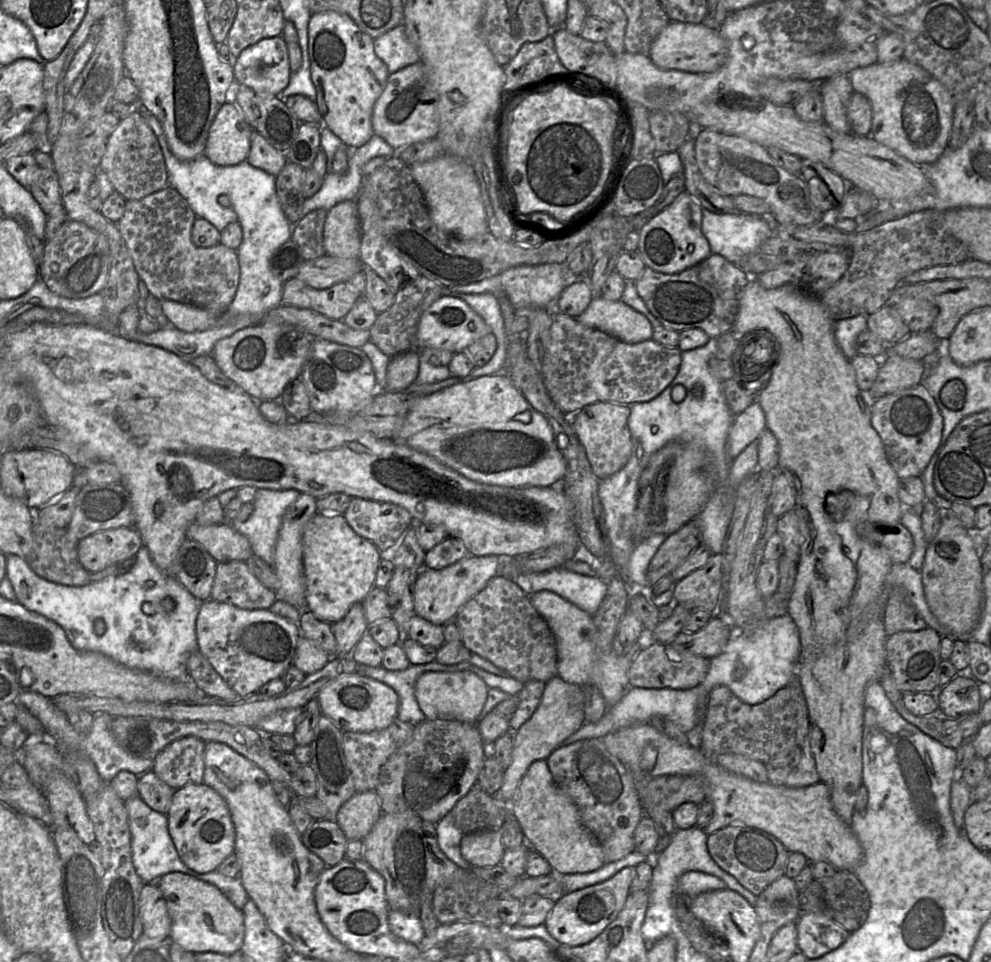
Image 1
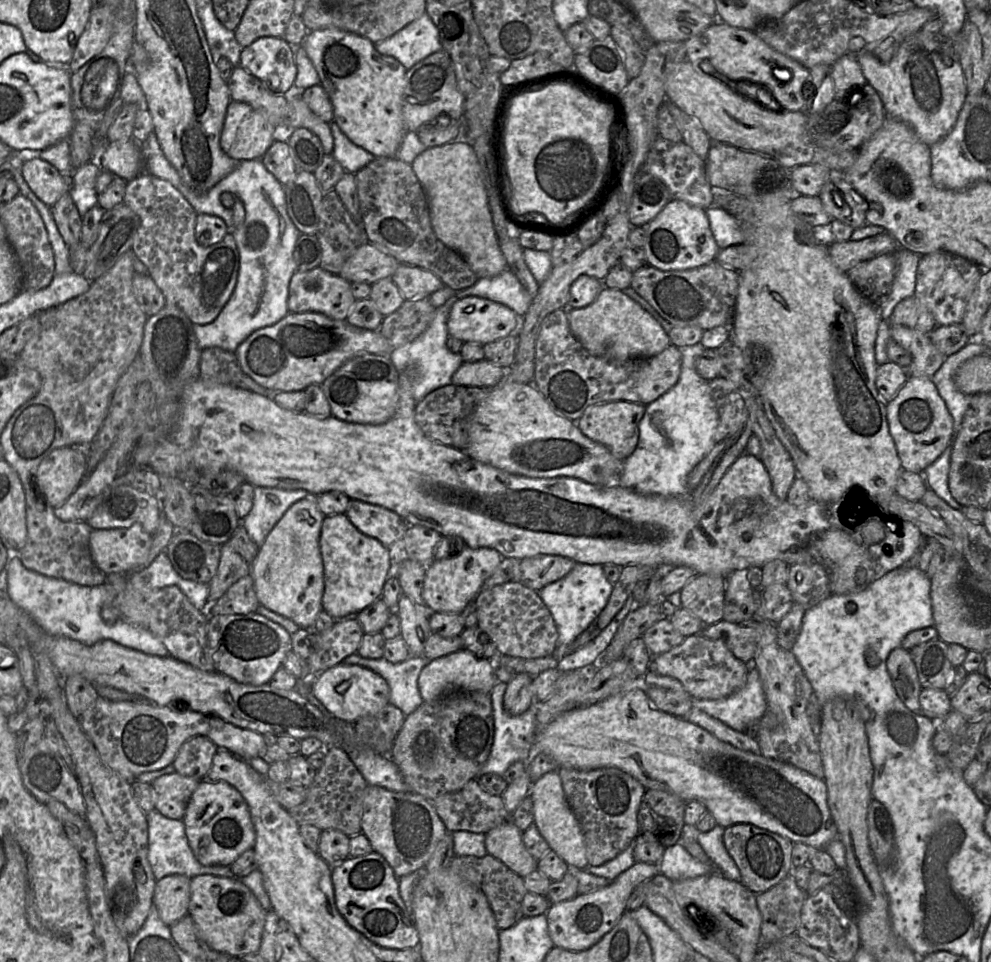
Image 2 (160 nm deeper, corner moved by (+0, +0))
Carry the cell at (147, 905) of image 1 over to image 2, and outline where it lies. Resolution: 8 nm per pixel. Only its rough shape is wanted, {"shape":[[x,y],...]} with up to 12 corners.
{"shape":[[190,879],[155,884],[153,906],[169,927],[188,916]]}

